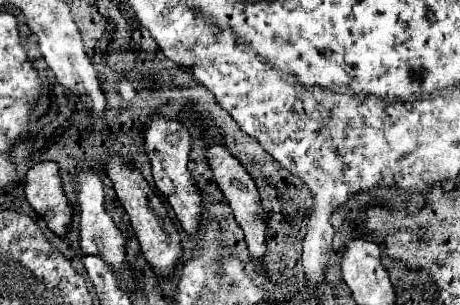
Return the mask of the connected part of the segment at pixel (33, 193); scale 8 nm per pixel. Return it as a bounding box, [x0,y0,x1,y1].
[24,161,72,237]

